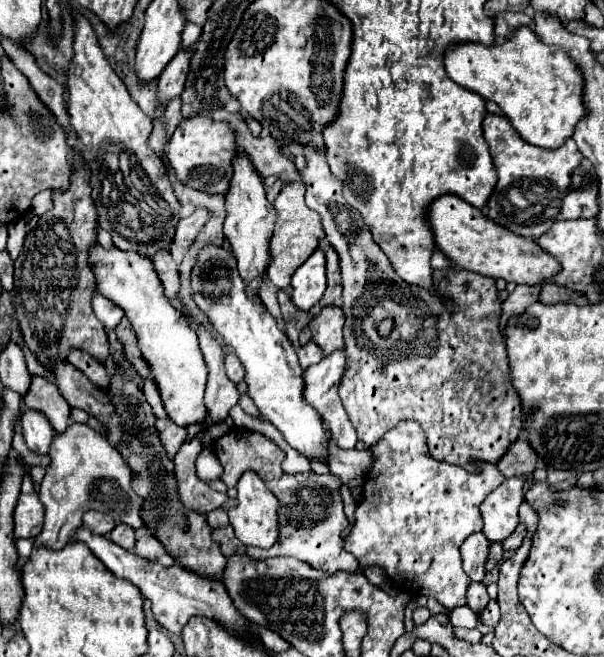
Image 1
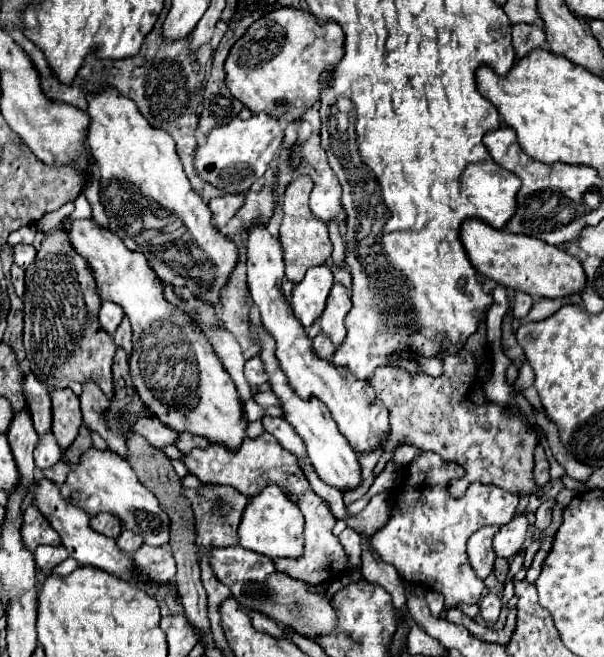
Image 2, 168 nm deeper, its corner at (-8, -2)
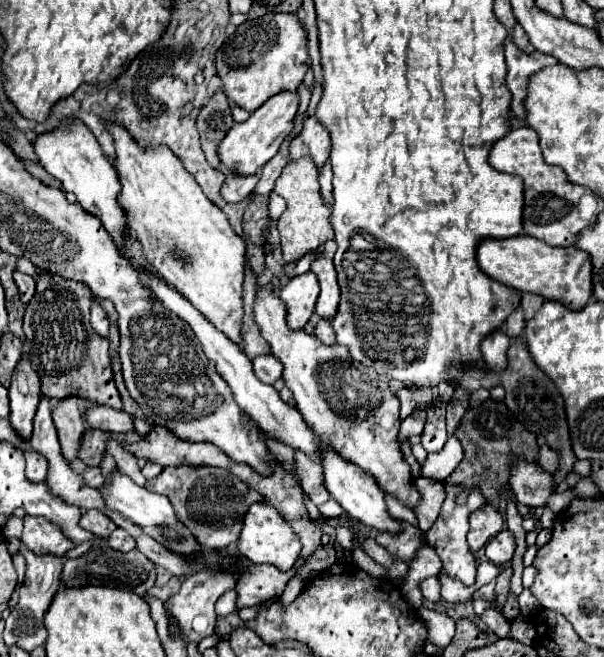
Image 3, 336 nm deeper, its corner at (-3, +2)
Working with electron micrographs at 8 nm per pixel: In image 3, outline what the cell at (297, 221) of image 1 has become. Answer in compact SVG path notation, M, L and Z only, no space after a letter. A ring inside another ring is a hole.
M298 159L290 161L282 175L278 177L274 191L286 199L286 211L278 219L278 233L280 233L280 249L282 259L292 265L302 259L306 253L318 249L326 241L334 239L334 231L330 225L330 205L326 205L320 197L318 185L318 169L314 167L312 159Z

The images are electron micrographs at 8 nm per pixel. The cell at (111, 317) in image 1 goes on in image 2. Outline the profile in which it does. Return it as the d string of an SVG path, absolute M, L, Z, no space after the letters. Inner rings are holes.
M105 301L101 305L101 311L99 311L97 319L99 319L99 325L103 327L103 331L107 331L109 335L113 335L115 329L119 327L121 319L123 319L123 309L119 305L111 303L111 301Z

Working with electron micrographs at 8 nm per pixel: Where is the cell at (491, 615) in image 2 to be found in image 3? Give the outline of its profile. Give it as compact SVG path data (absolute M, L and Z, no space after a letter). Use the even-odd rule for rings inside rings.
M488 607L482 615L480 615L480 621L486 623L488 629L492 629L498 637L506 637L508 631L510 631L510 625L508 621L500 615L500 611L496 607Z

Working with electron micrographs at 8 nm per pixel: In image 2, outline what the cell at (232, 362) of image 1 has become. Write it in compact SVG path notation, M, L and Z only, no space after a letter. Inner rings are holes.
M251 357L247 363L245 363L245 377L249 381L251 387L259 387L263 383L267 383L267 371L263 367L263 361L259 357Z

